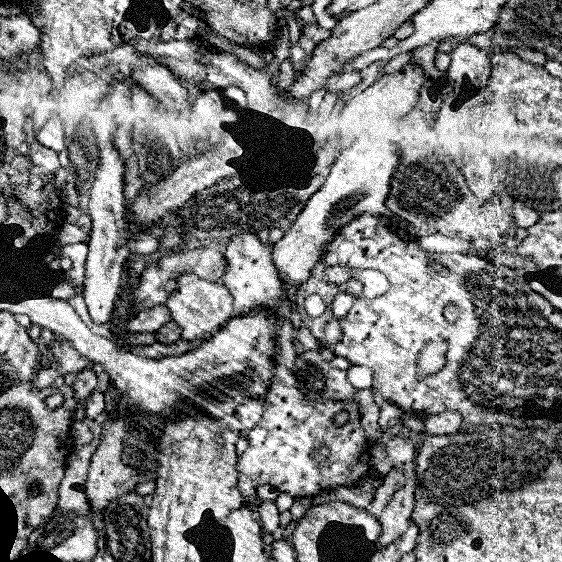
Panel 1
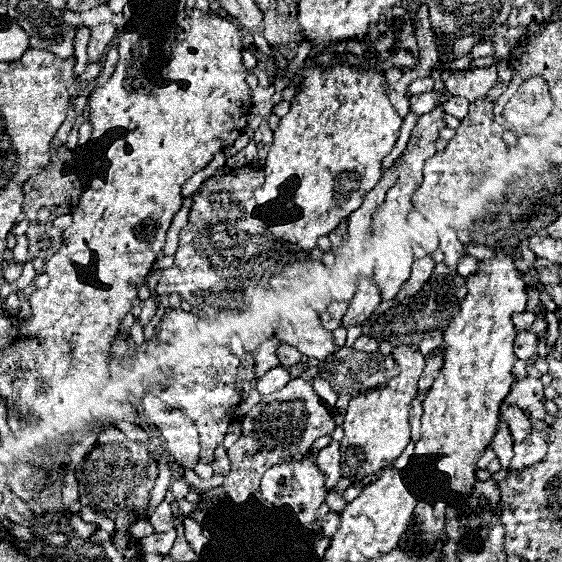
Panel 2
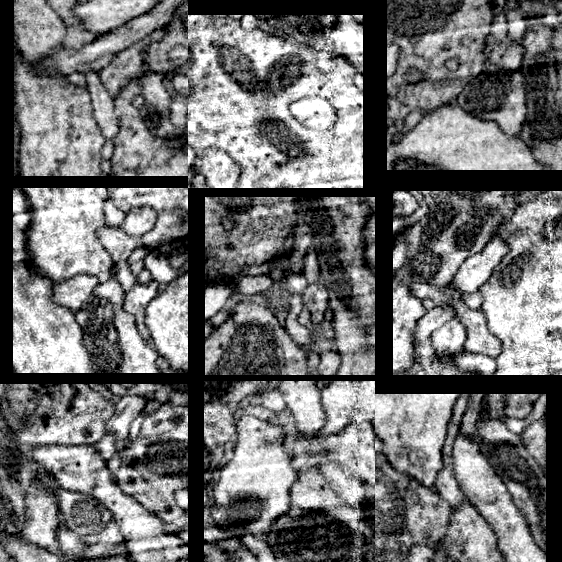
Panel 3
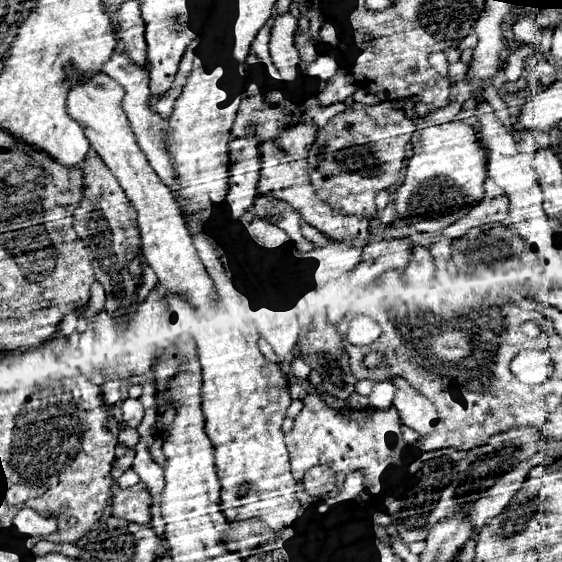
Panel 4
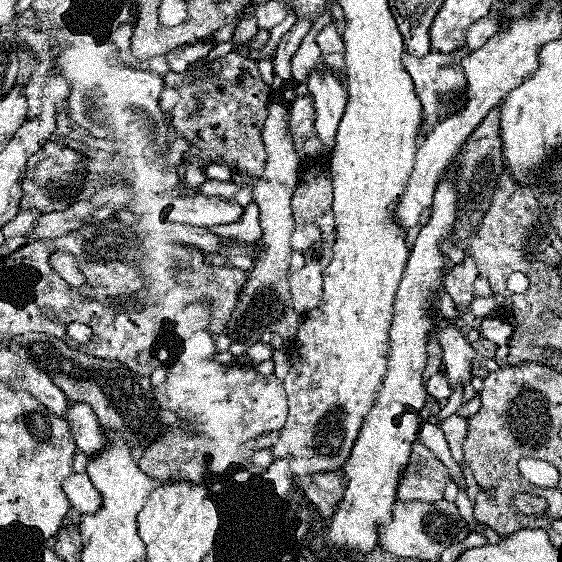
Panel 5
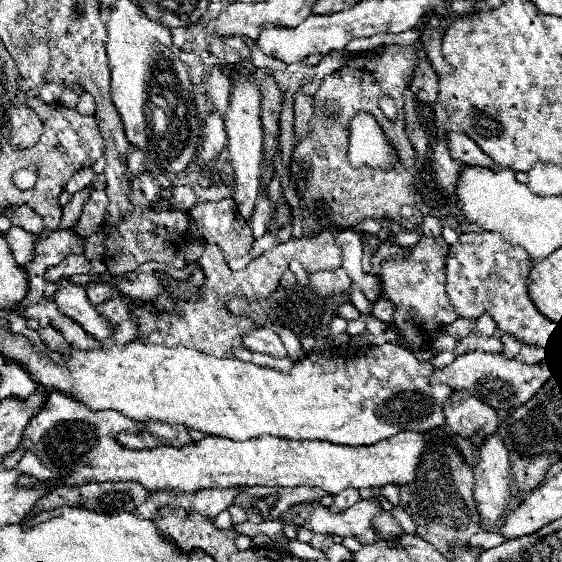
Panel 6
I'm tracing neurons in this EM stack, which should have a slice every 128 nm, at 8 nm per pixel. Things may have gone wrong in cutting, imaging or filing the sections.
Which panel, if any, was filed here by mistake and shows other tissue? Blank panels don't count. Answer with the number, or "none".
2

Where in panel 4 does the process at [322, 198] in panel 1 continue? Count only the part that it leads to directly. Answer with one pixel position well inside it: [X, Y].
[446, 179]

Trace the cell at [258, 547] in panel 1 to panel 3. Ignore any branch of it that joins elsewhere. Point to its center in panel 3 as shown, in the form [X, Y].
[71, 294]

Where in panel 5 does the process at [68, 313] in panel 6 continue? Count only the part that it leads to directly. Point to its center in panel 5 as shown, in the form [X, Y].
[329, 97]

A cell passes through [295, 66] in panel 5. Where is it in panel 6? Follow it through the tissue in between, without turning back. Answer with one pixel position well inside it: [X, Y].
[97, 292]

